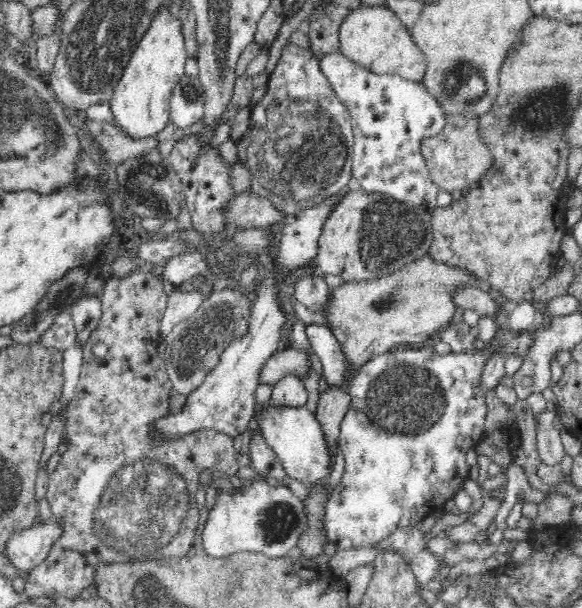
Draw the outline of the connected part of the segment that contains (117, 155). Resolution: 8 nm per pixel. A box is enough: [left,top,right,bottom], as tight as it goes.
[86,120,160,167]

